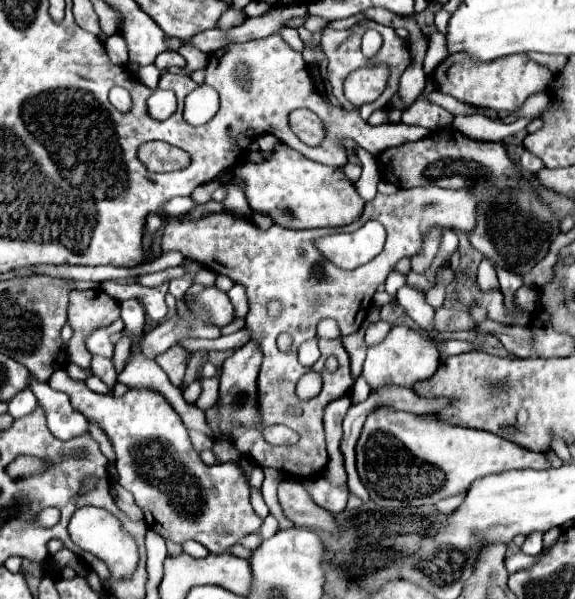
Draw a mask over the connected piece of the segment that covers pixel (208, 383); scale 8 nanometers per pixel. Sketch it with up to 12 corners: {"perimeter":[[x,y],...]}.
{"perimeter":[[219,376],[201,378],[203,394],[197,400],[201,410],[219,402]]}

